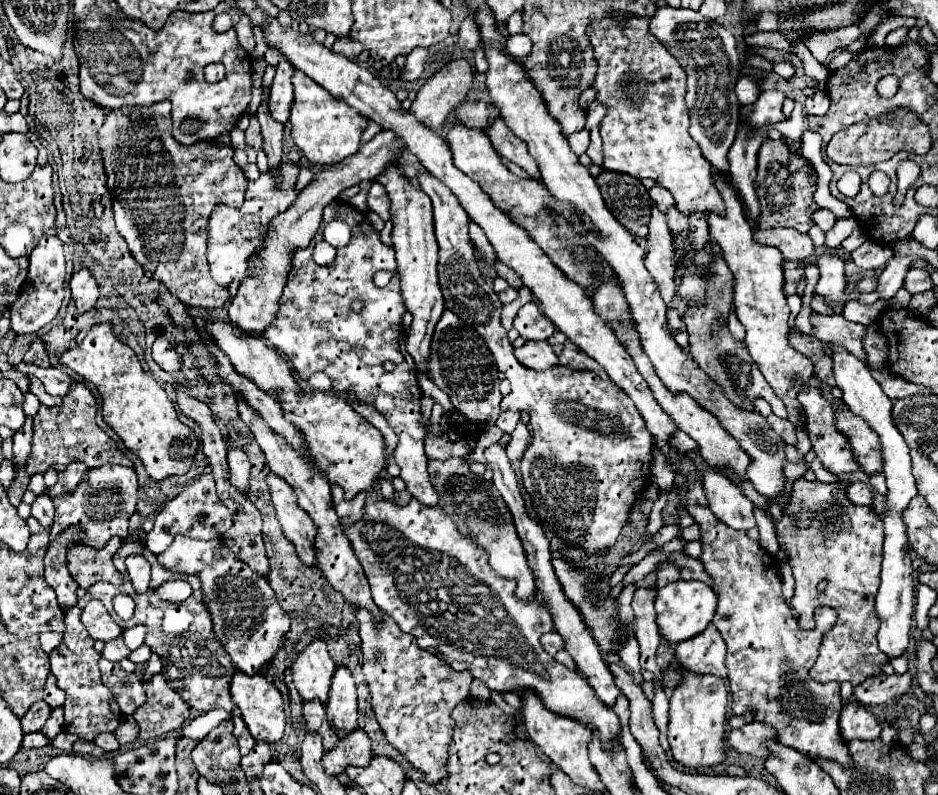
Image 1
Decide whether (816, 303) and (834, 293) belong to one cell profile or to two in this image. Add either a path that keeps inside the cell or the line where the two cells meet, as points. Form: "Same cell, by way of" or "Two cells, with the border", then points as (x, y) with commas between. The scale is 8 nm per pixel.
Two cells, with the border (816, 293), (825, 297), (825, 300), (827, 300), (827, 304), (829, 304), (829, 306), (831, 306), (831, 310), (833, 310), (833, 315)

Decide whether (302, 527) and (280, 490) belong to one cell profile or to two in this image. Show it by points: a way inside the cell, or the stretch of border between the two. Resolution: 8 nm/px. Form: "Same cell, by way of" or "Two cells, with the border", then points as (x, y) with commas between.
Same cell, by way of (282, 511)

